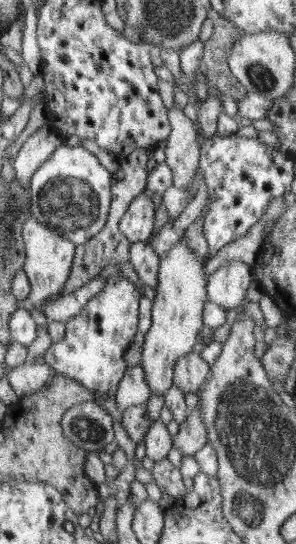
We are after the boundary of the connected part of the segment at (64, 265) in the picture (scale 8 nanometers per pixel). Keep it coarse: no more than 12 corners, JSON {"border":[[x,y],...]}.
{"border":[[34,215],[24,222],[23,270],[40,308],[63,288],[76,244]]}

